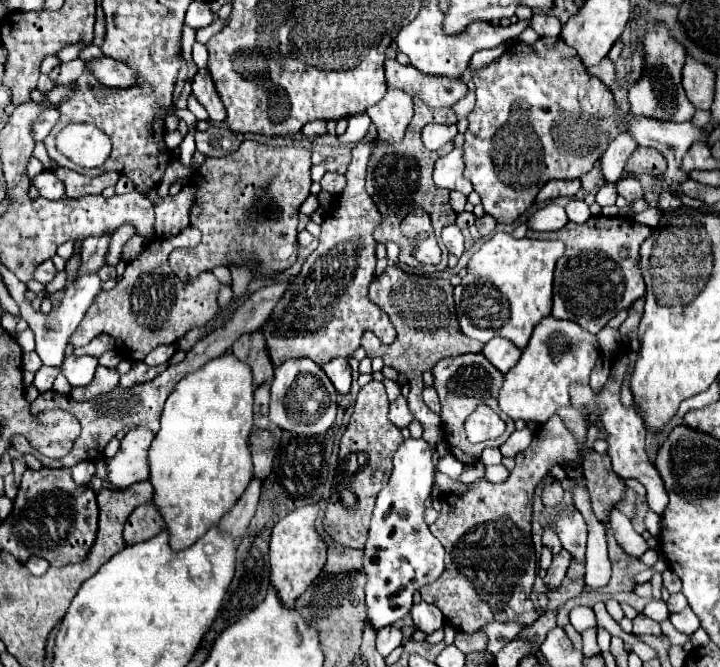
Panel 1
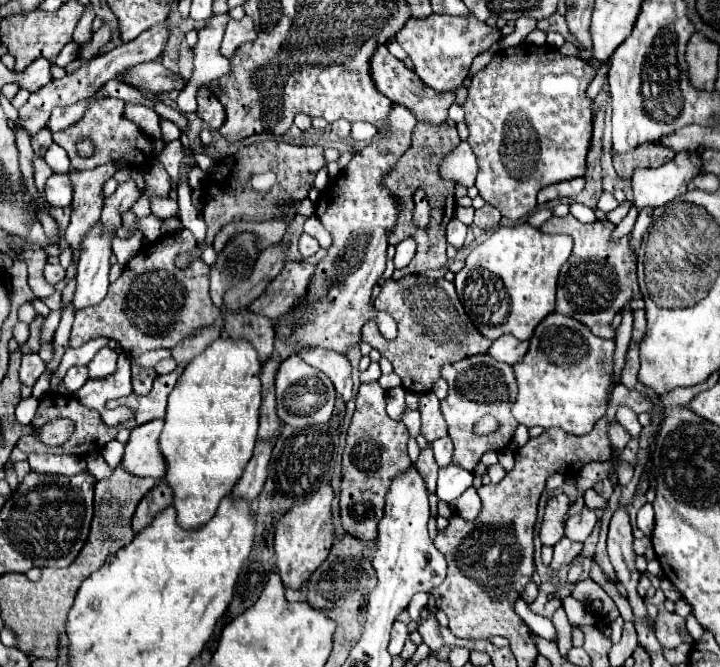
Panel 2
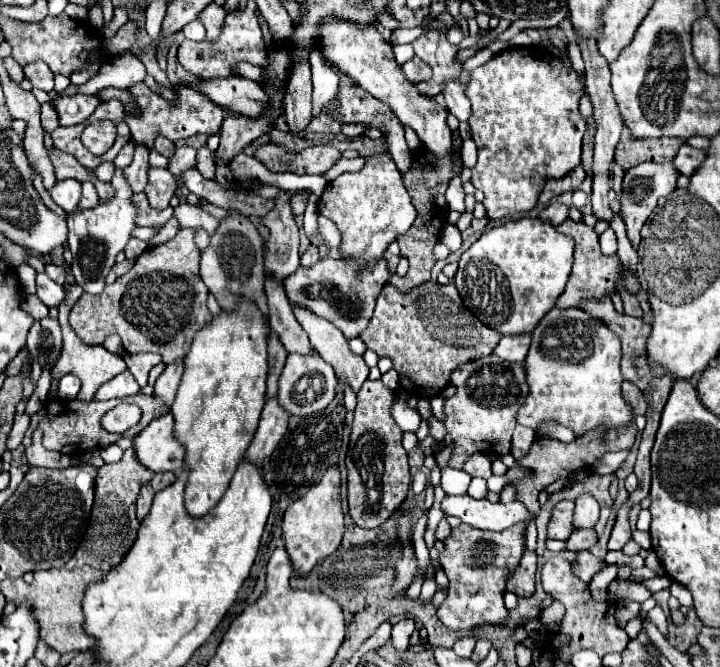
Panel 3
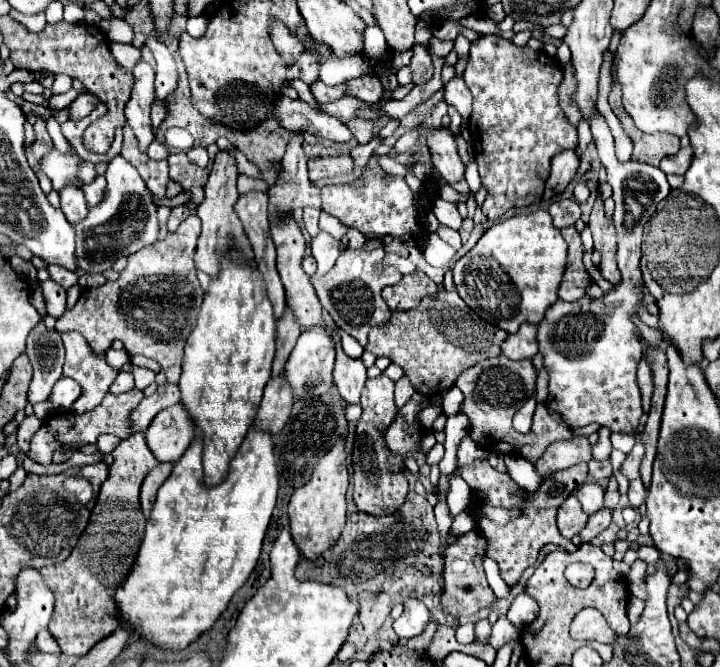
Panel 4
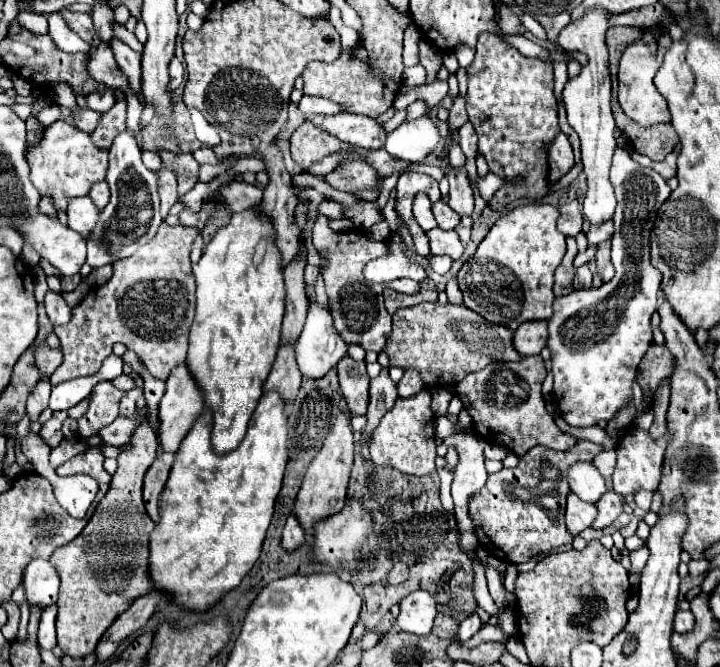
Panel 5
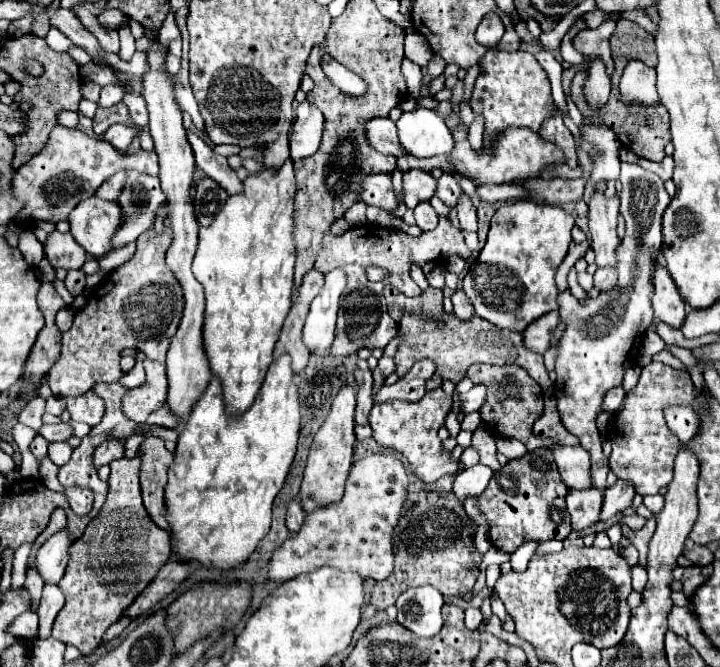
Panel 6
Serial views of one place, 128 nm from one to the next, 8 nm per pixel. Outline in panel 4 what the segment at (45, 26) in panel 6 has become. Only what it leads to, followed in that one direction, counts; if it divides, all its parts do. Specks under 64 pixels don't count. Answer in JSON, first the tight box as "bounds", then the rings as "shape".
{"bounds":[10,10,47,32],"shape":[[[10,10],[10,16],[14,18],[14,20],[18,20],[20,24],[24,24],[30,32],[40,32],[44,26],[47,25],[45,12],[42,11],[40,14],[34,15],[25,15],[22,12],[16,12],[16,10]]]}

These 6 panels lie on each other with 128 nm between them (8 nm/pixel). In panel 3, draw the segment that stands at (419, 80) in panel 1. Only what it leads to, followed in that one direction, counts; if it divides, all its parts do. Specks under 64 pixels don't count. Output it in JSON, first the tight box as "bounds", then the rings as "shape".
{"bounds":[318,18,452,158],"shape":[[[326,18],[318,26],[318,36],[320,36],[320,48],[332,64],[336,64],[344,74],[352,76],[374,98],[386,102],[392,108],[392,112],[400,118],[402,124],[408,124],[416,130],[422,144],[428,150],[432,150],[434,156],[442,158],[448,154],[452,144],[452,132],[446,124],[448,110],[440,106],[434,98],[424,96],[422,92],[416,92],[416,86],[410,80],[406,80],[402,68],[398,66],[392,52],[392,44],[388,44],[378,30],[366,28],[364,32],[354,22],[340,20],[340,18]]]}

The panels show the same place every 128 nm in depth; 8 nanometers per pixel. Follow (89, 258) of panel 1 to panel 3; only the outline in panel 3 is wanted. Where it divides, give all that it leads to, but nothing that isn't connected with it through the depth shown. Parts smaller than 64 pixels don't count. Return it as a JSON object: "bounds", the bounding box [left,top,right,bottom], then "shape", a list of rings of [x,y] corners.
{"bounds":[122,146,148,194],"shape":[[[136,146],[132,164],[128,168],[124,168],[122,172],[134,194],[144,192],[144,188],[148,184],[148,148]]]}

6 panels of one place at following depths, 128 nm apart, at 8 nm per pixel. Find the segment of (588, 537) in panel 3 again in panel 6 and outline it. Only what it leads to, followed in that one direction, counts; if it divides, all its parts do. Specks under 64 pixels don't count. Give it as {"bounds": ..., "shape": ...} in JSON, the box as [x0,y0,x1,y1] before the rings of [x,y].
{"bounds":[600,480,634,520],"shape":[[[618,480],[614,486],[606,488],[604,490],[604,504],[602,504],[602,516],[600,520],[608,520],[620,512],[624,512],[626,508],[632,506],[632,500],[634,500],[634,488],[632,484],[624,482],[624,480]]]}

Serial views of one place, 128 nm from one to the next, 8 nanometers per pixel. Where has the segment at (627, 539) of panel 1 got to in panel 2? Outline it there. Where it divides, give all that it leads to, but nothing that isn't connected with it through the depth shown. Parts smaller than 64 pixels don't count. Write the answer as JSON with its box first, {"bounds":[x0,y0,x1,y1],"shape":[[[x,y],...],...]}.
{"bounds":[584,488,607,509],"shape":[[[592,488],[588,489],[584,496],[587,498],[586,505],[591,509],[604,508],[607,504],[607,500],[597,494]]]}

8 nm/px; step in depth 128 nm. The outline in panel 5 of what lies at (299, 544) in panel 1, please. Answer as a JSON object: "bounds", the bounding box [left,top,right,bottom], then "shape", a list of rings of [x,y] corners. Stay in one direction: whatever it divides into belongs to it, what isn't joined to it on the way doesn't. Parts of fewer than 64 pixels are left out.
{"bounds":[294,414,354,538],"shape":[[[340,414],[324,446],[320,448],[320,452],[308,466],[302,486],[294,500],[294,516],[300,522],[306,538],[314,536],[314,526],[320,520],[326,520],[328,516],[334,516],[336,512],[344,508],[346,488],[348,488],[348,478],[350,478],[350,468],[352,468],[352,456],[354,456],[354,440],[352,440],[350,418],[346,414]]]}

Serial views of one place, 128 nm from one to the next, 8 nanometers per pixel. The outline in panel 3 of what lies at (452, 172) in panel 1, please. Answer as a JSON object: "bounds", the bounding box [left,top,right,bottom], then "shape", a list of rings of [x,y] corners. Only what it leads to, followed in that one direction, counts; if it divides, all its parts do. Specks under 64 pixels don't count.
{"bounds":[462,140,476,168],"shape":[[[464,140],[464,144],[462,144],[462,160],[464,160],[464,166],[474,168],[474,164],[476,164],[476,146],[474,146],[472,140]]]}

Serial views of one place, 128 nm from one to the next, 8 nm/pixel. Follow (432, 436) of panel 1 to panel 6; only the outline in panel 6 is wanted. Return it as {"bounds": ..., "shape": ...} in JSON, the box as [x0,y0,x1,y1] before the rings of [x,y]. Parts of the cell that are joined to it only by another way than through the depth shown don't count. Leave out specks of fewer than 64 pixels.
{"bounds":[394,314,552,390],"shape":[[[402,314],[398,320],[398,330],[400,330],[400,344],[398,350],[394,354],[394,364],[396,364],[396,372],[400,376],[404,376],[414,362],[422,360],[422,358],[430,358],[436,366],[435,372],[443,379],[450,382],[460,382],[466,376],[468,366],[472,366],[474,362],[484,362],[484,364],[516,364],[522,366],[524,370],[528,370],[530,376],[534,376],[534,380],[548,390],[552,386],[548,372],[544,368],[544,360],[540,354],[530,352],[524,342],[522,336],[518,332],[512,330],[500,330],[494,324],[472,316],[470,320],[458,320],[456,314],[442,314],[442,320],[446,326],[438,326],[436,320],[424,318],[424,316],[416,316],[416,314]]]}

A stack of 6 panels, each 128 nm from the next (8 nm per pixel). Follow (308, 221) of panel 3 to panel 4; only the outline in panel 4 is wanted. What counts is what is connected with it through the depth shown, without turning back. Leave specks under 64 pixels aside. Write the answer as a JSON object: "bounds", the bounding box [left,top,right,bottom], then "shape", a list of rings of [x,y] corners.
{"bounds":[310,232,344,274],"shape":[[[318,232],[314,238],[310,238],[310,248],[312,248],[312,256],[318,262],[316,274],[326,274],[334,266],[338,254],[344,250],[342,242],[334,240],[328,232]]]}

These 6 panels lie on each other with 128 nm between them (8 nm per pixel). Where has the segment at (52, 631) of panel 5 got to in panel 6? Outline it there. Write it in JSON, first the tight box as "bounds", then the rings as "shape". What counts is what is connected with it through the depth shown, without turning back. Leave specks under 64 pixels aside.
{"bounds":[38,586,64,638],"shape":[[[44,586],[44,594],[40,600],[40,608],[38,608],[38,616],[40,616],[40,628],[38,628],[38,638],[48,638],[52,624],[58,616],[58,612],[64,606],[64,594],[60,592],[58,586]]]}

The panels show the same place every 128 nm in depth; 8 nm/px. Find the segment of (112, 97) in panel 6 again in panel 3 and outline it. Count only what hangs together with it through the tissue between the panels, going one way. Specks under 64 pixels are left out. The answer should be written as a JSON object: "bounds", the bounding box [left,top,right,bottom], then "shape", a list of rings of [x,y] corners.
{"bounds":[34,90,102,126],"shape":[[[34,90],[34,96],[38,102],[52,102],[60,126],[74,126],[82,124],[84,120],[90,118],[90,114],[96,110],[96,106],[102,102],[96,94],[86,96],[86,94],[74,94],[74,96],[62,96],[62,98],[52,98],[44,90]]]}

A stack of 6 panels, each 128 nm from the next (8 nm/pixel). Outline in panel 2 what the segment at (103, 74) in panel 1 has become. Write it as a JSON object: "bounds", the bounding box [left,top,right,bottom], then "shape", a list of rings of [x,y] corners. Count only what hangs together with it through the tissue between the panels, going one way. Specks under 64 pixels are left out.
{"bounds":[120,60,186,94],"shape":[[[152,60],[148,64],[136,64],[136,68],[128,68],[128,72],[122,72],[120,80],[152,94],[182,90],[186,86],[186,80],[166,70],[160,60]]]}

